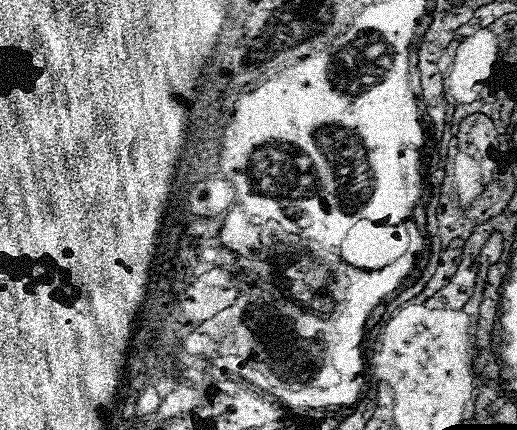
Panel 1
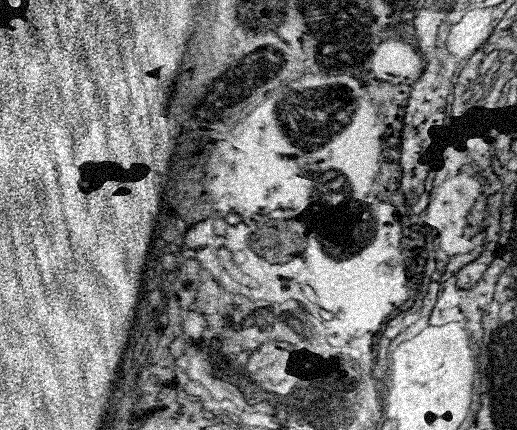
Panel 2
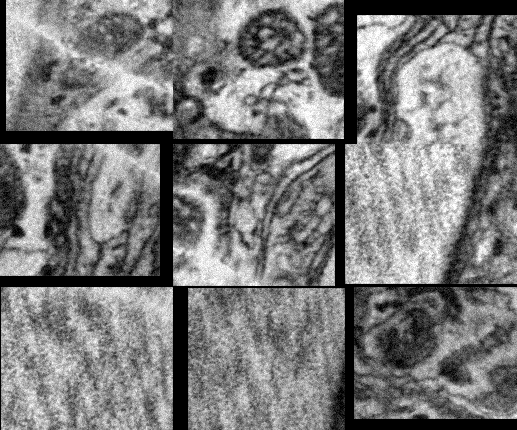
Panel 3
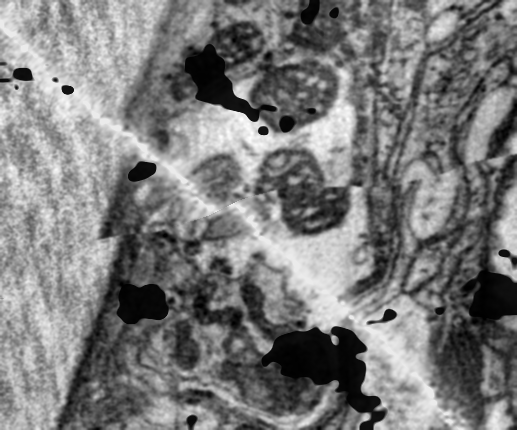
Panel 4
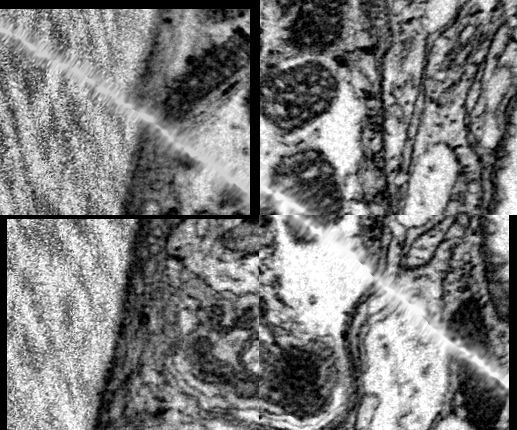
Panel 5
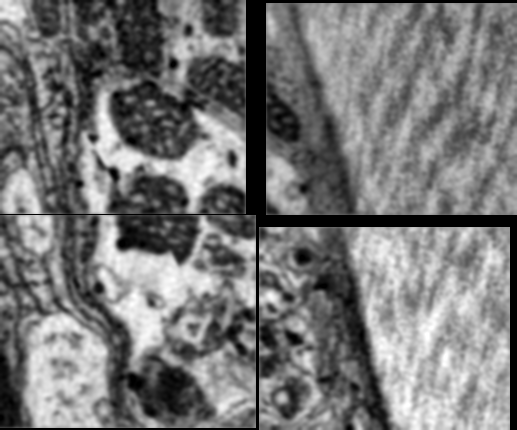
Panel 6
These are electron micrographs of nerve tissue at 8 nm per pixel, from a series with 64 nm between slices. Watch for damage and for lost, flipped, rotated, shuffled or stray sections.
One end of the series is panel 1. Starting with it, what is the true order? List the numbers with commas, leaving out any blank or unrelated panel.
1, 3, 6, 4, 5, 2

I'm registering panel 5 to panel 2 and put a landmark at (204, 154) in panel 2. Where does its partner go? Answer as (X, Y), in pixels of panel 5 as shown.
(167, 157)

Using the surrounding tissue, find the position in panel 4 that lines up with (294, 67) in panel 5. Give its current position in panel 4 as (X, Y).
(289, 71)

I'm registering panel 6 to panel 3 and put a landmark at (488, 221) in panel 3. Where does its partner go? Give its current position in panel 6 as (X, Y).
(356, 406)

